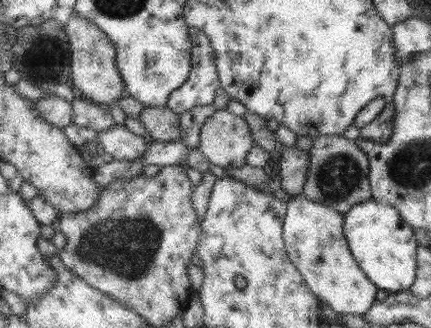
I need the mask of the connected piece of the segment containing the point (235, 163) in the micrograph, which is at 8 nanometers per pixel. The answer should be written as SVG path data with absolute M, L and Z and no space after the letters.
M224 108L205 122L198 148L212 164L232 170L245 165L255 145L247 120Z

